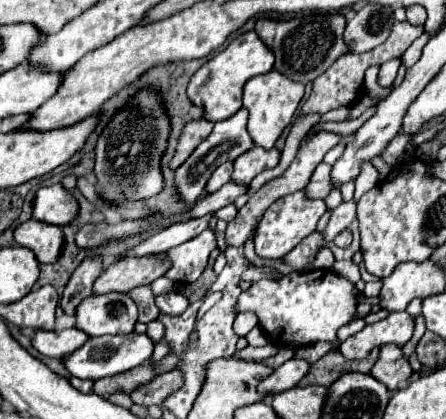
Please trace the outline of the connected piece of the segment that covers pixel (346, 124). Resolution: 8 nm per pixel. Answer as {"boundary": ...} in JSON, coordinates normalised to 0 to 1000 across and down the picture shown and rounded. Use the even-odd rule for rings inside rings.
{"boundary":[[[843,251],[818,265],[796,286],[774,286],[769,291],[731,291],[711,298],[713,313],[742,313],[765,325],[778,325],[798,315],[818,289],[832,282],[843,267]]]}

